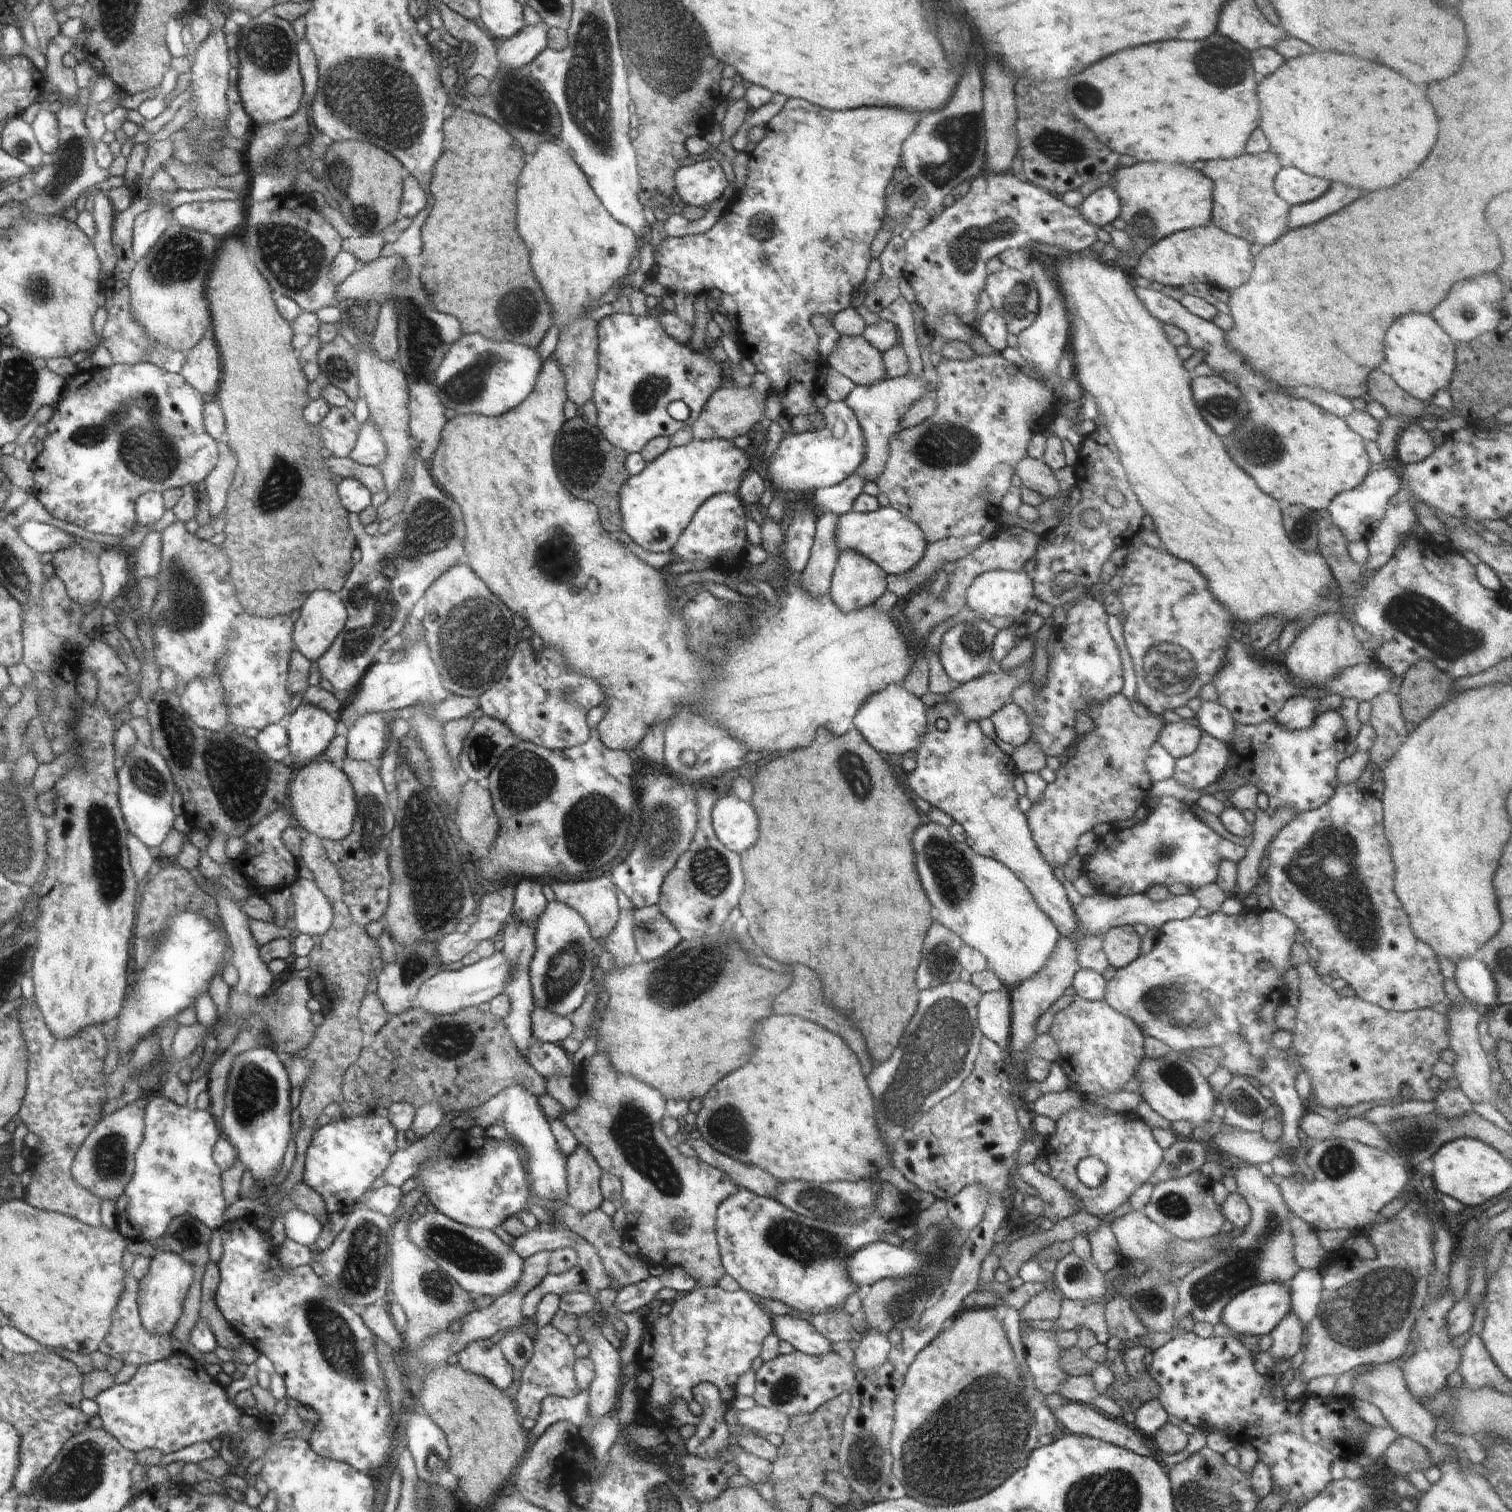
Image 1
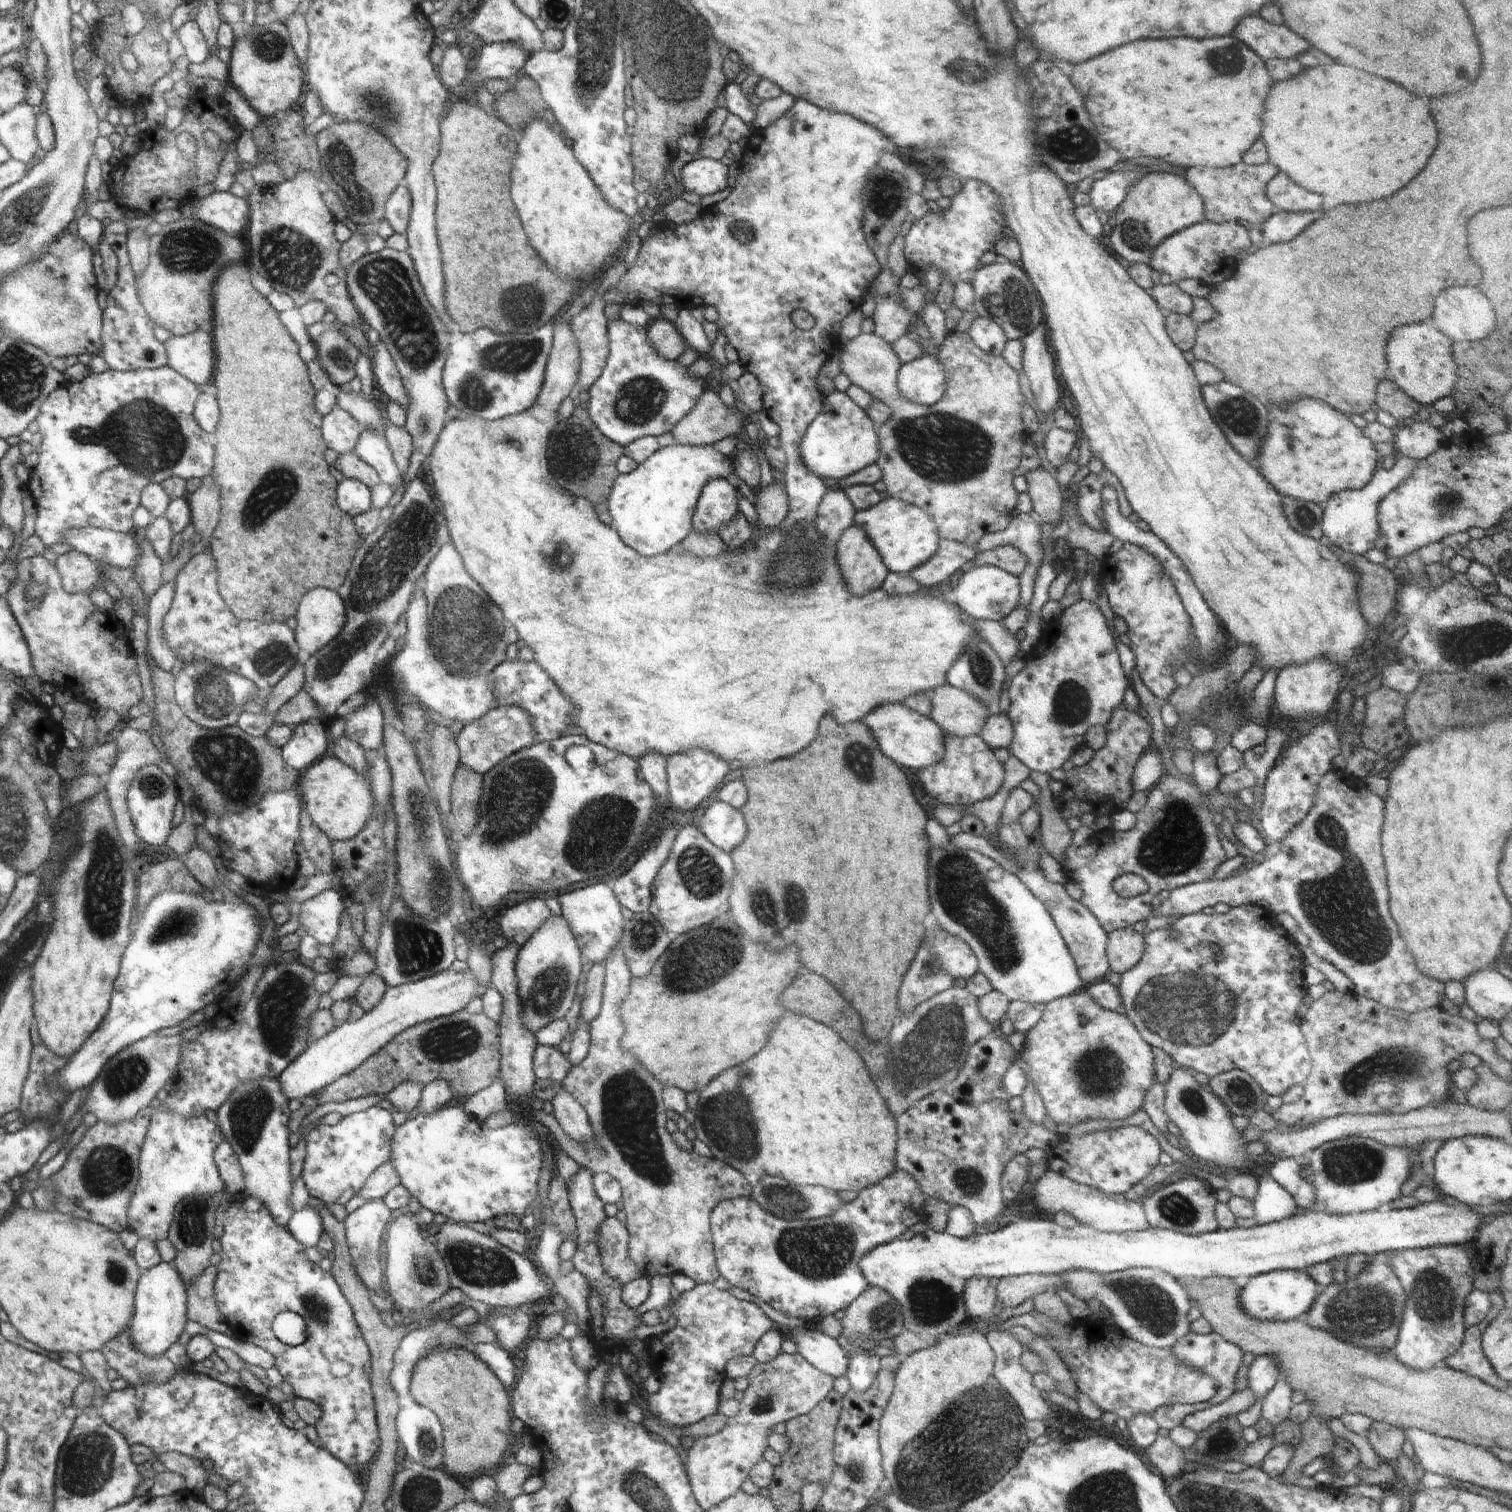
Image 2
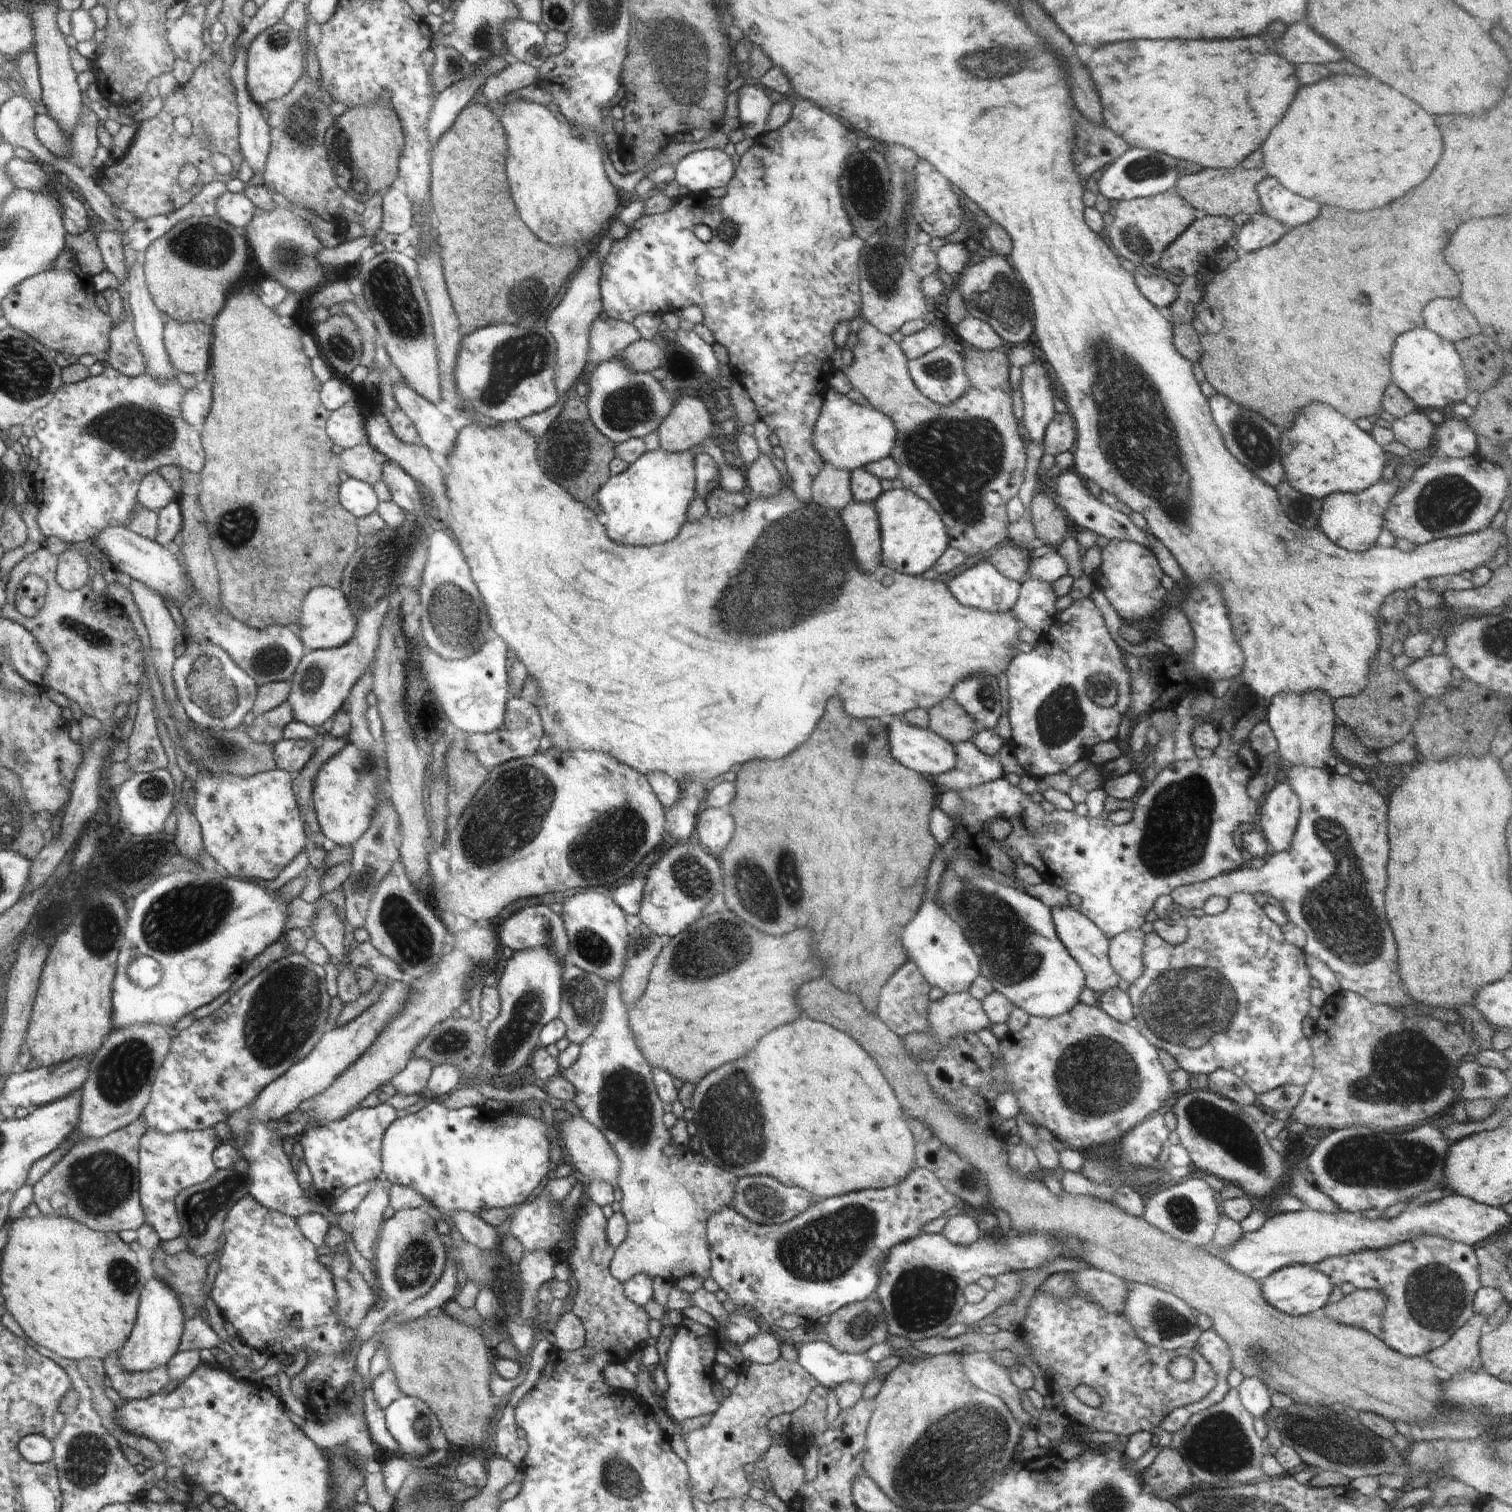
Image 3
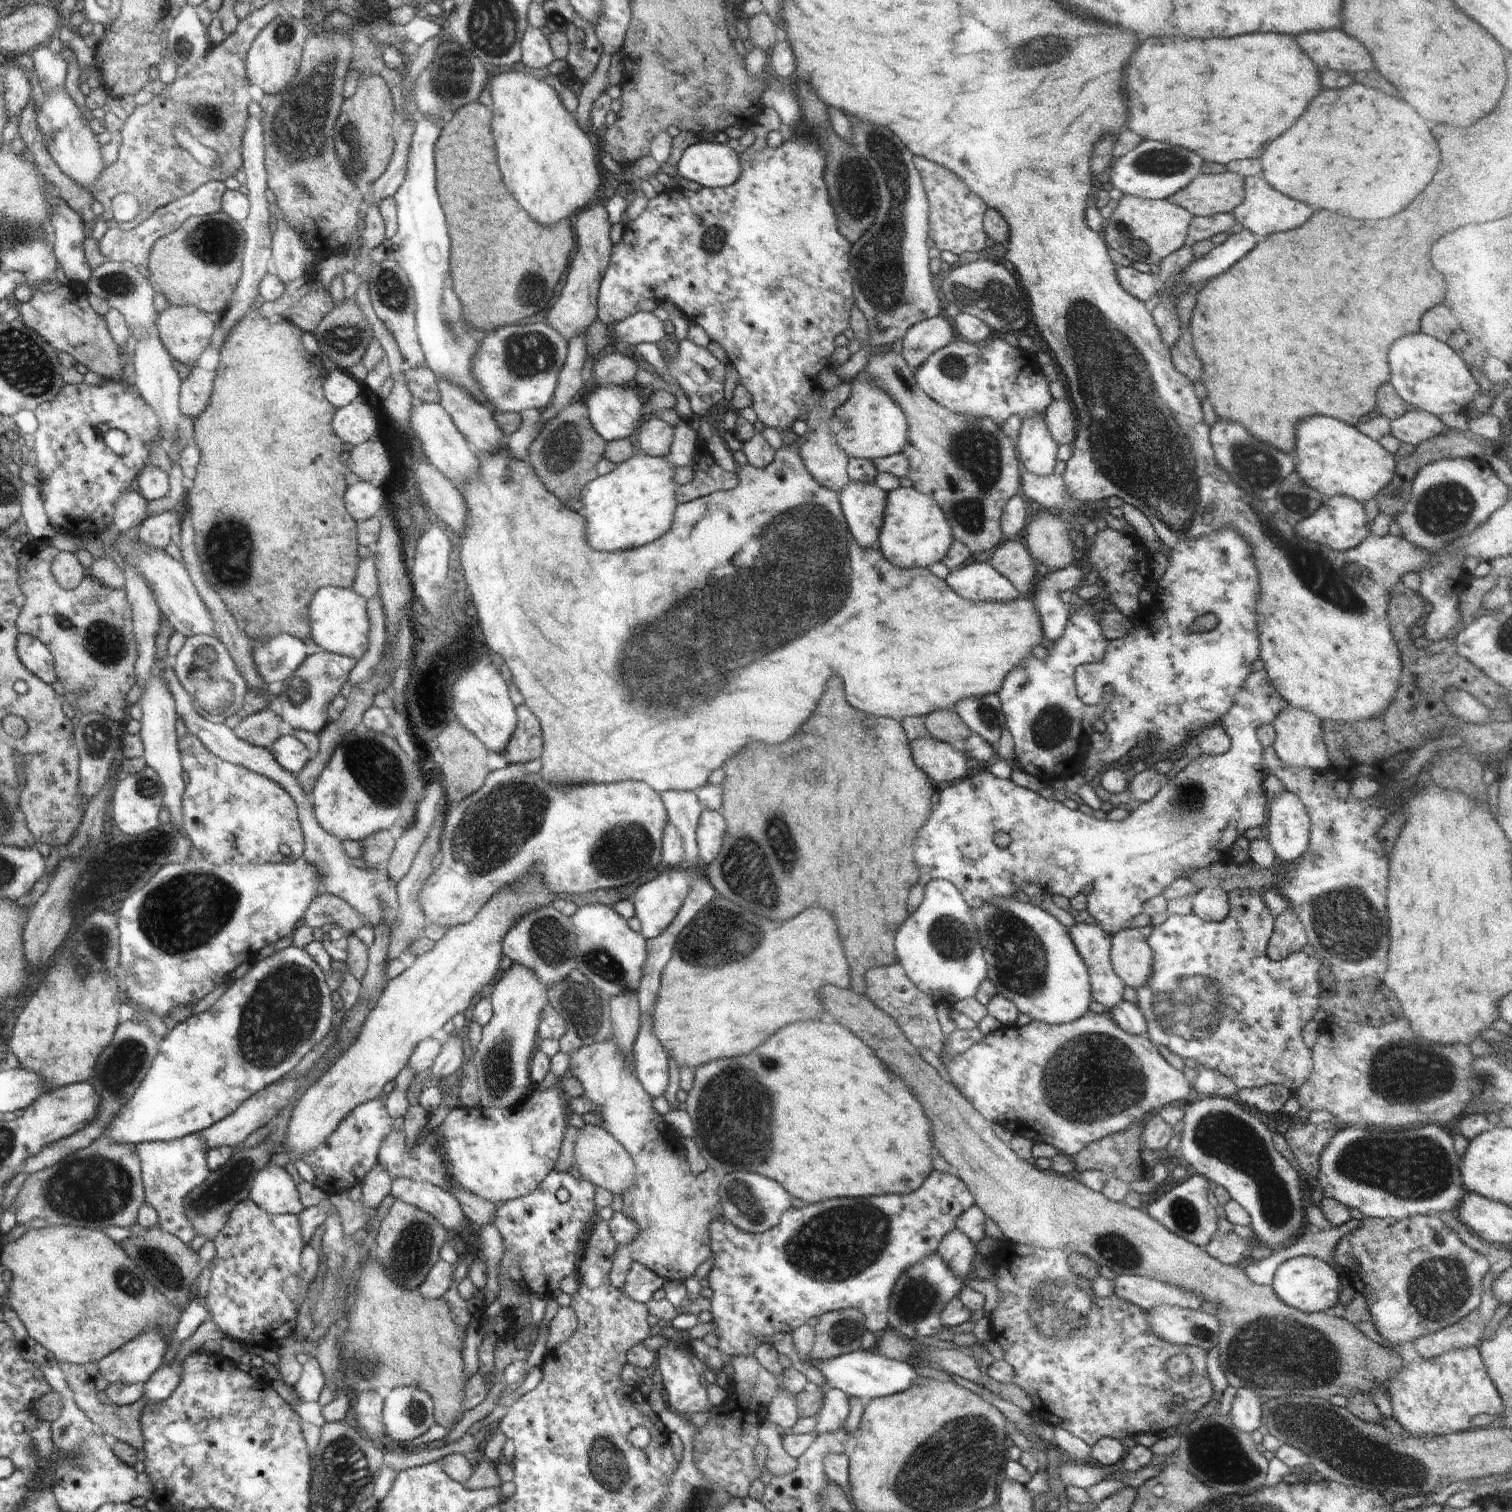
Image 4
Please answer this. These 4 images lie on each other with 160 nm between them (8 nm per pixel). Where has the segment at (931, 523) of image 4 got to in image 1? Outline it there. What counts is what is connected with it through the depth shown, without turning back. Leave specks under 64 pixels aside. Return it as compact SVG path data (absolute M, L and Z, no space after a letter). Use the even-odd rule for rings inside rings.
M880 508L876 511L860 513L851 511L838 518L836 526L836 546L842 550L854 550L868 560L876 562L886 575L909 572L924 557L928 542L924 532L916 522L903 516L894 508Z

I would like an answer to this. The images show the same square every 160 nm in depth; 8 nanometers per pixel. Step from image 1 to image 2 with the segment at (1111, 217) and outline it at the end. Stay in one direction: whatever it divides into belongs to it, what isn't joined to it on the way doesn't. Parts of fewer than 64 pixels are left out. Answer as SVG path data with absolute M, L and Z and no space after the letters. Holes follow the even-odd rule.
M1126 166L1122 172L1112 170L1105 178L1093 182L1089 192L1090 206L1096 212L1116 210L1126 196L1128 185L1138 177L1136 167Z

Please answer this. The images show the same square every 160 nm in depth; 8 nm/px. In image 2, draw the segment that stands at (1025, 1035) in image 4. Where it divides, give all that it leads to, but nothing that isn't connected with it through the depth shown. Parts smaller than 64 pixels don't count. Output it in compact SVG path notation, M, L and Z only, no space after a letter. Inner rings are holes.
M1086 992L1070 993L1068 996L1057 998L1055 1001L1050 1001L1046 1005L1041 1018L1027 1032L1027 1044L1022 1055L1027 1063L1031 1066L1031 1072L1028 1076L1028 1083L1037 1086L1038 1092L1042 1095L1042 1100L1045 1106L1045 1114L1048 1115L1055 1123L1072 1123L1092 1120L1120 1120L1126 1118L1138 1110L1142 1106L1144 1093L1154 1085L1154 1053L1151 1047L1140 1036L1138 1029L1133 1025L1133 1022L1121 1011L1106 1010L1104 1007L1094 1002L1090 995Z

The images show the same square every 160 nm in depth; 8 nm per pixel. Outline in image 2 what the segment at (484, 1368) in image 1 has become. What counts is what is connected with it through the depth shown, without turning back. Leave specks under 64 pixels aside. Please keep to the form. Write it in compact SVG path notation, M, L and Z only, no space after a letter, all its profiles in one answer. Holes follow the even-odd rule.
M478 1343L476 1346L472 1346L471 1350L487 1363L496 1375L499 1375L504 1386L511 1387L514 1384L514 1362L507 1350L492 1343Z

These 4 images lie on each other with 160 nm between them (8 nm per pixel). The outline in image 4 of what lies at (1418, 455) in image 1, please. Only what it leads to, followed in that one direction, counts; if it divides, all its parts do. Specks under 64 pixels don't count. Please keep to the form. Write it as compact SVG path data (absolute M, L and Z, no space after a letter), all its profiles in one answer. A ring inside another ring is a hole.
M1412 408L1400 418L1391 421L1391 434L1404 447L1415 448L1447 430L1444 422L1421 409Z

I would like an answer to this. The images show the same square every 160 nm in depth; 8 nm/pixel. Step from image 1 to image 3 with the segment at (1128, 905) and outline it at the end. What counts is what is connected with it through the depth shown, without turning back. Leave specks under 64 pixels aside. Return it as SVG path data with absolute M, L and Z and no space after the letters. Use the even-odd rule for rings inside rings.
M1277 755L1264 758L1268 768L1276 766L1280 777L1290 784L1292 792L1300 802L1300 818L1292 844L1286 852L1271 852L1262 868L1240 868L1228 871L1205 882L1198 882L1176 888L1171 894L1174 903L1184 906L1186 910L1201 908L1210 896L1230 898L1236 892L1246 892L1257 898L1272 896L1297 927L1306 933L1305 953L1320 958L1336 976L1343 991L1351 991L1364 996L1370 1002L1401 1008L1414 1003L1406 994L1404 982L1401 981L1396 944L1392 930L1384 912L1384 892L1388 886L1386 862L1388 862L1388 798L1375 790L1371 784L1359 784L1350 775L1341 776L1330 769L1318 769L1301 765L1284 765Z

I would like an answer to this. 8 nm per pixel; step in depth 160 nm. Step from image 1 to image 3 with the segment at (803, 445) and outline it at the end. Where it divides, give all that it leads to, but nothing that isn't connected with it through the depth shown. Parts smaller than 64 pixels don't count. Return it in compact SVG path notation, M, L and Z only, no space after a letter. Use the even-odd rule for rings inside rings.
M829 390L825 394L823 408L814 426L812 438L814 448L823 462L852 472L856 468L865 468L872 462L890 457L890 452L896 444L896 428L888 414L882 414L872 406L858 405L846 395Z

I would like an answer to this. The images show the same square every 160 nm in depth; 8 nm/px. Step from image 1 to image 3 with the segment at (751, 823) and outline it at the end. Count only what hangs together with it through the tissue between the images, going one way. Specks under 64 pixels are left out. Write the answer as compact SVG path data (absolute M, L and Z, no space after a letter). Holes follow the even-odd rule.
M704 806L696 818L698 844L718 859L734 834L734 818L718 808Z

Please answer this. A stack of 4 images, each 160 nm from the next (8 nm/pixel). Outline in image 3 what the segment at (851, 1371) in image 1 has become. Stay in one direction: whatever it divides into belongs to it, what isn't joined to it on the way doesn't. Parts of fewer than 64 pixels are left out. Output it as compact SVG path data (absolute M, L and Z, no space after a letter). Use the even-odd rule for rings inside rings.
M781 1357L770 1365L744 1362L738 1366L738 1382L704 1428L686 1430L684 1440L688 1447L688 1471L691 1472L692 1490L696 1498L710 1504L721 1499L749 1497L752 1477L746 1475L744 1466L760 1464L770 1448L772 1434L767 1425L771 1418L784 1413L794 1413L818 1384L798 1364L788 1364Z

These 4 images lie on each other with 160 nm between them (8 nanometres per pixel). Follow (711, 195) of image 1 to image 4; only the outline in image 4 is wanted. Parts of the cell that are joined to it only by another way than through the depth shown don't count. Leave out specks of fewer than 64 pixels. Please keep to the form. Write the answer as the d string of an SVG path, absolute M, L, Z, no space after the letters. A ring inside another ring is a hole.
M708 141L688 146L672 171L684 180L711 188L731 186L741 172L742 155L725 144Z

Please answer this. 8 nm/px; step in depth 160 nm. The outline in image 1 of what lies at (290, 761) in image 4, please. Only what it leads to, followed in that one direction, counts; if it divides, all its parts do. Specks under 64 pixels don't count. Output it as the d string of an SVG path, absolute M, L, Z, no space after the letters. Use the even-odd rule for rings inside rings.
M302 703L284 722L289 739L289 759L295 766L303 766L326 752L330 740L336 736L336 722L332 715L316 706Z

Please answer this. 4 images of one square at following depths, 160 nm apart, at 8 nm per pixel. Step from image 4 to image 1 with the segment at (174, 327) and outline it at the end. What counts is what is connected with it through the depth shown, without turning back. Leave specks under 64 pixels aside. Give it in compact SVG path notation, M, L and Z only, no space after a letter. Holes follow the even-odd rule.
M204 338L204 342L198 342L196 348L188 349L184 353L184 364L179 374L199 394L215 398L220 384L220 358L212 338Z

